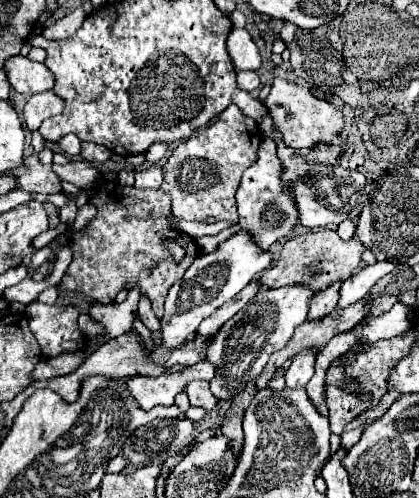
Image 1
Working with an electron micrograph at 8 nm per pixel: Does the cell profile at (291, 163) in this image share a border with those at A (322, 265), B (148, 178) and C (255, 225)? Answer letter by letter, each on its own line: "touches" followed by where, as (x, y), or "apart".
A: touches (323, 228)
B: apart
C: touches (280, 177)

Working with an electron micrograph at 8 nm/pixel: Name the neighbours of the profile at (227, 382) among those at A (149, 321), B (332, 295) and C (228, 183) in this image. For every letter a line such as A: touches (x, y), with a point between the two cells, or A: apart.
A: apart
B: touches (309, 305)
C: apart

